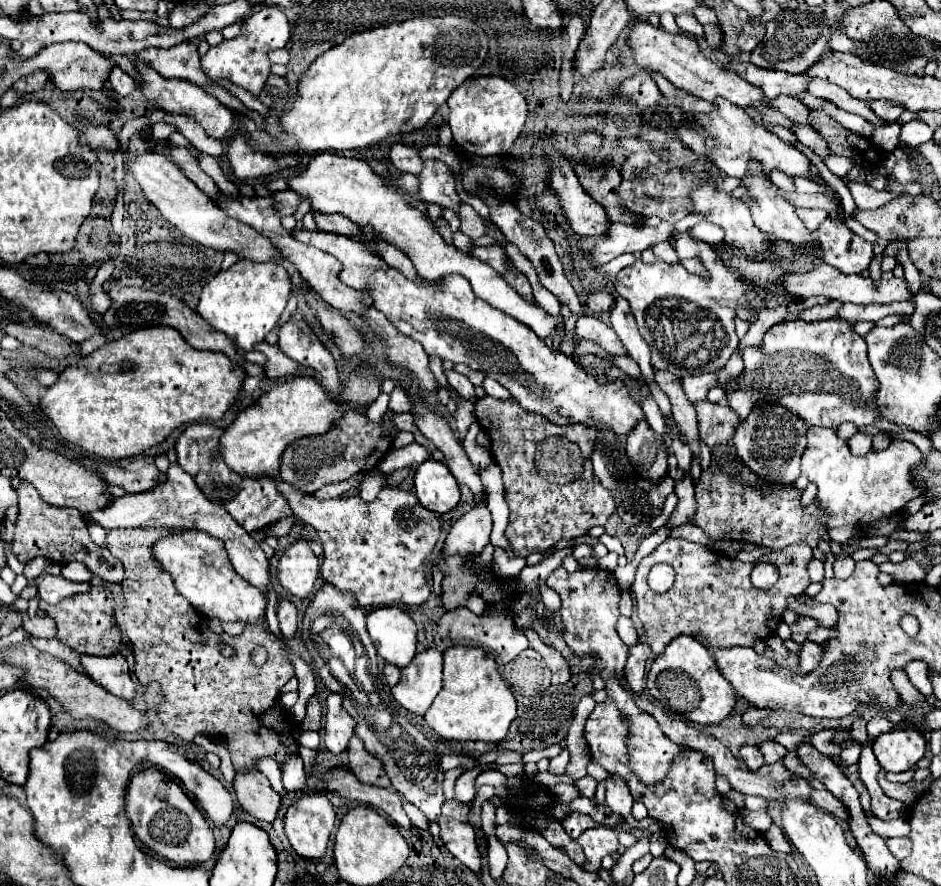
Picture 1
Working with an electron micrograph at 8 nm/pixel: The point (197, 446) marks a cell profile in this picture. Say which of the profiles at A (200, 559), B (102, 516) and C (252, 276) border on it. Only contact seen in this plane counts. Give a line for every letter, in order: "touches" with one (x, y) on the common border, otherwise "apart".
A: apart
B: touches (211, 500)
C: apart

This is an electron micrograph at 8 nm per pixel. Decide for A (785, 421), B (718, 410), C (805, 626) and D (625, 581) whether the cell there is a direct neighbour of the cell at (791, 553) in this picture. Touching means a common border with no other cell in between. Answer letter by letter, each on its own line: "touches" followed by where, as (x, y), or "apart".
A: apart
B: touches (794, 543)
C: touches (810, 616)
D: touches (634, 579)

